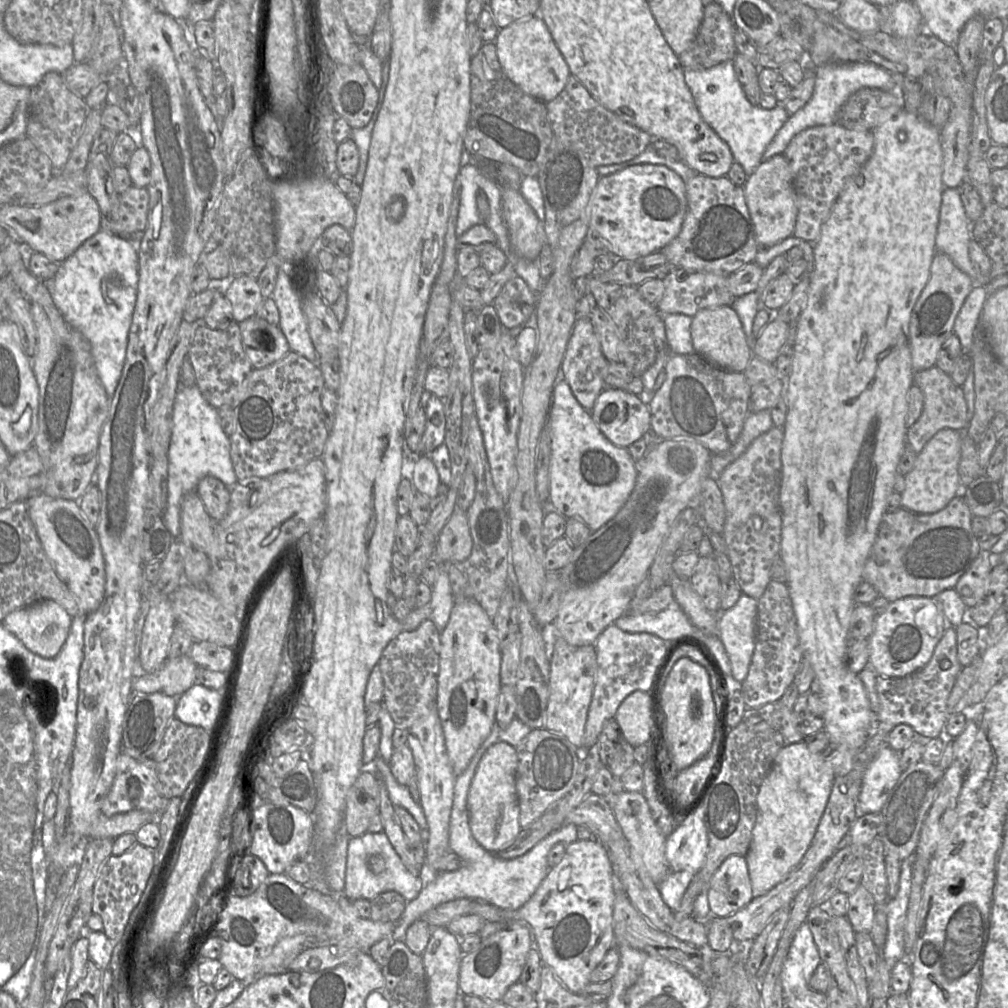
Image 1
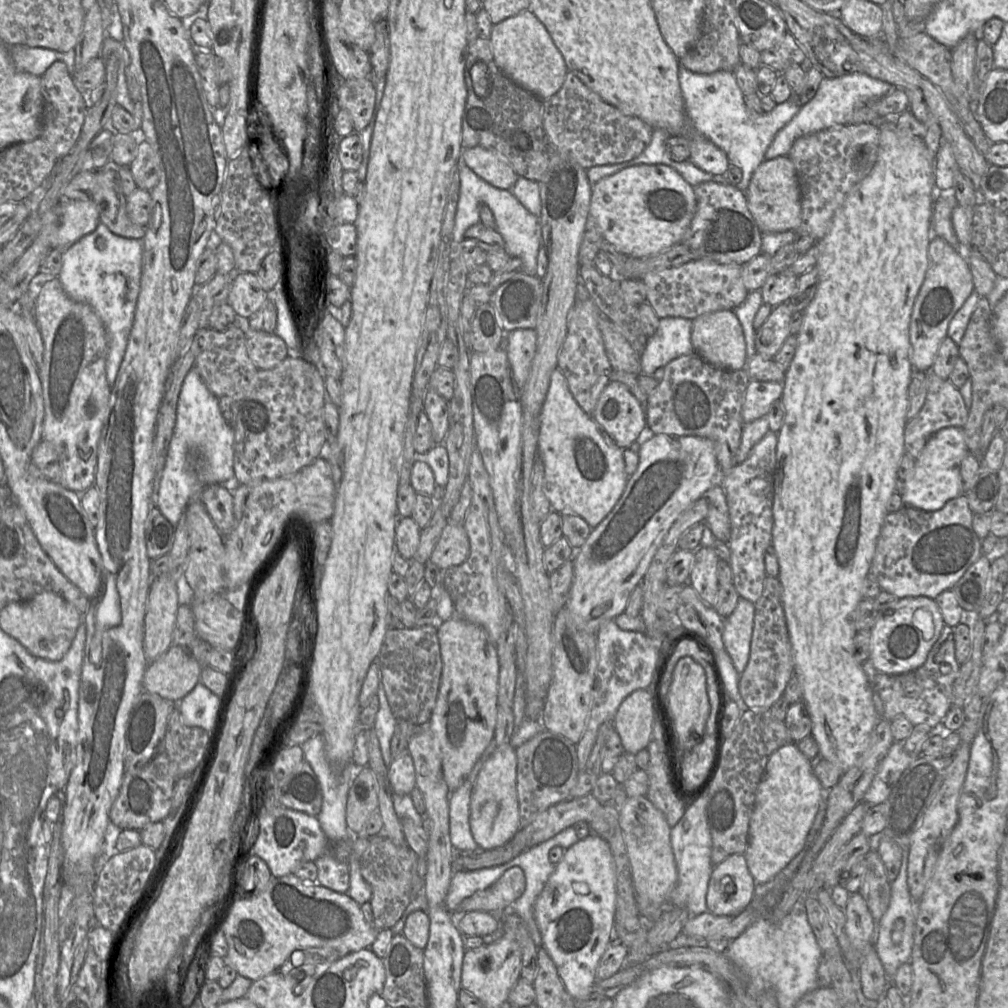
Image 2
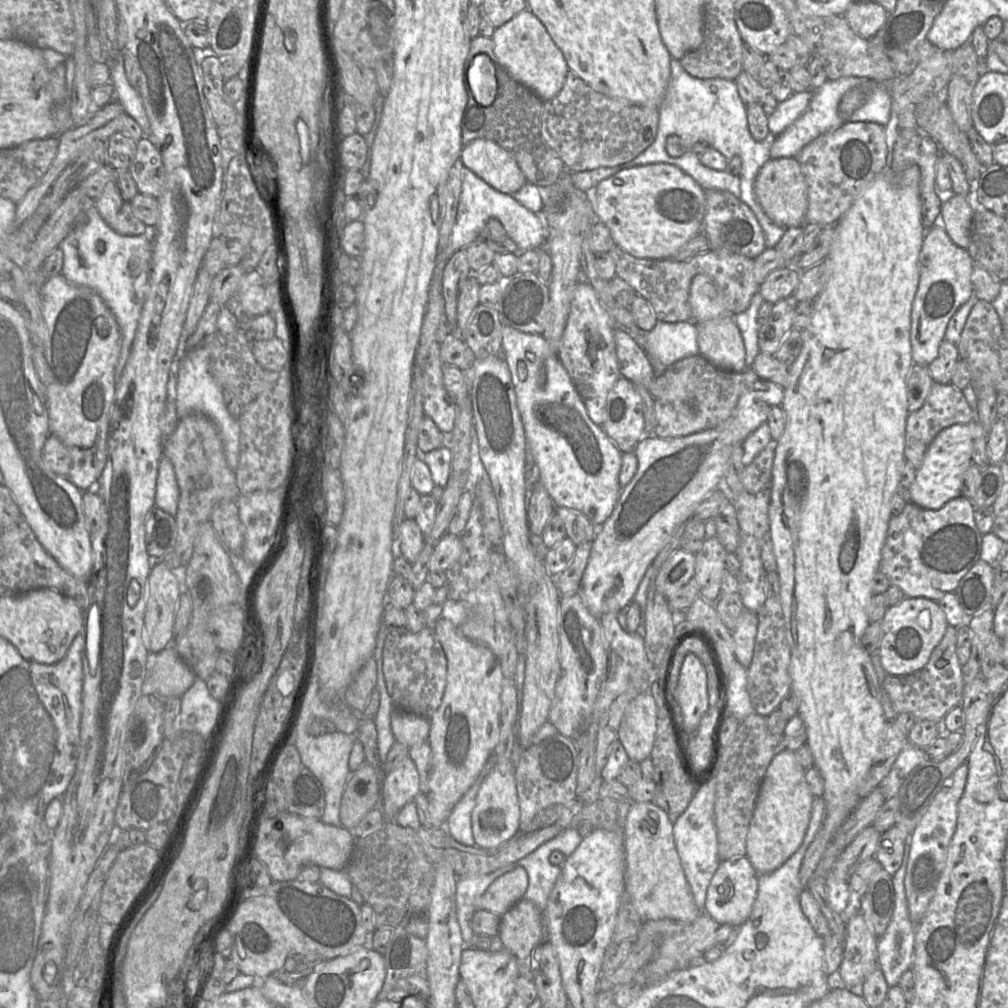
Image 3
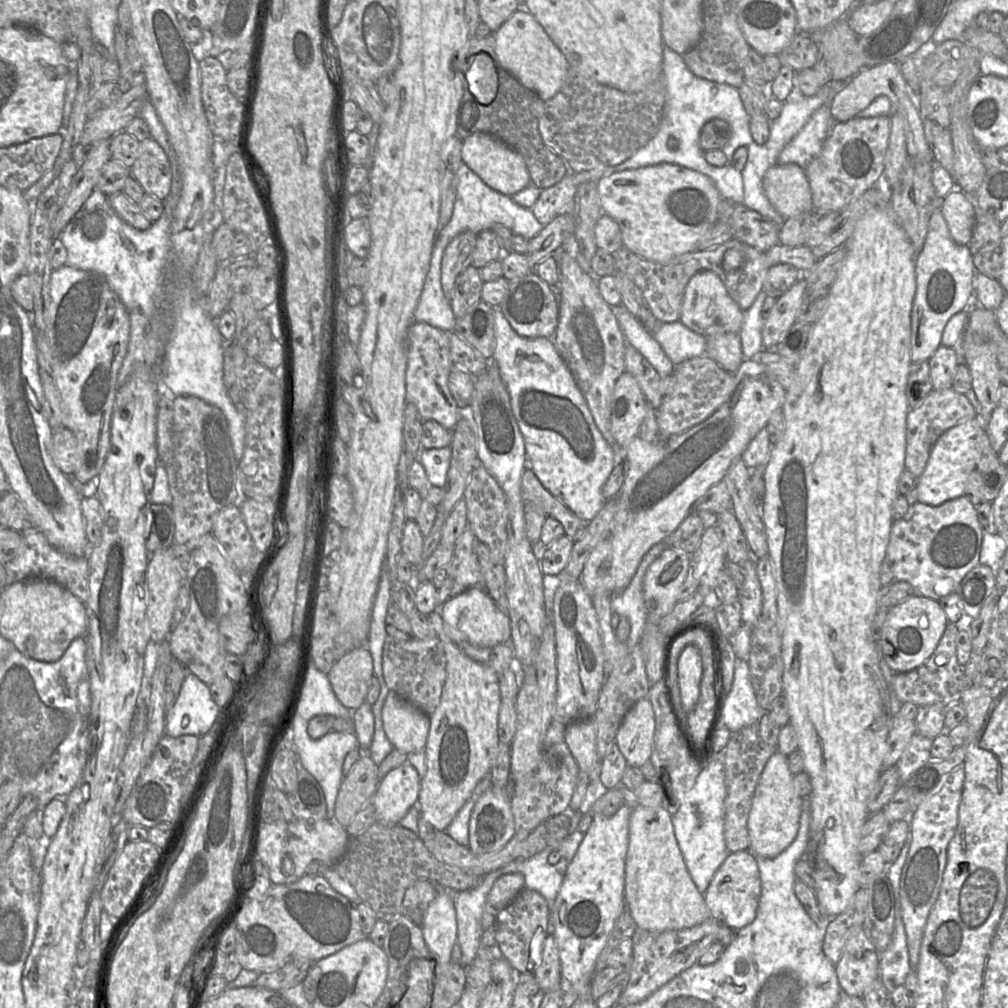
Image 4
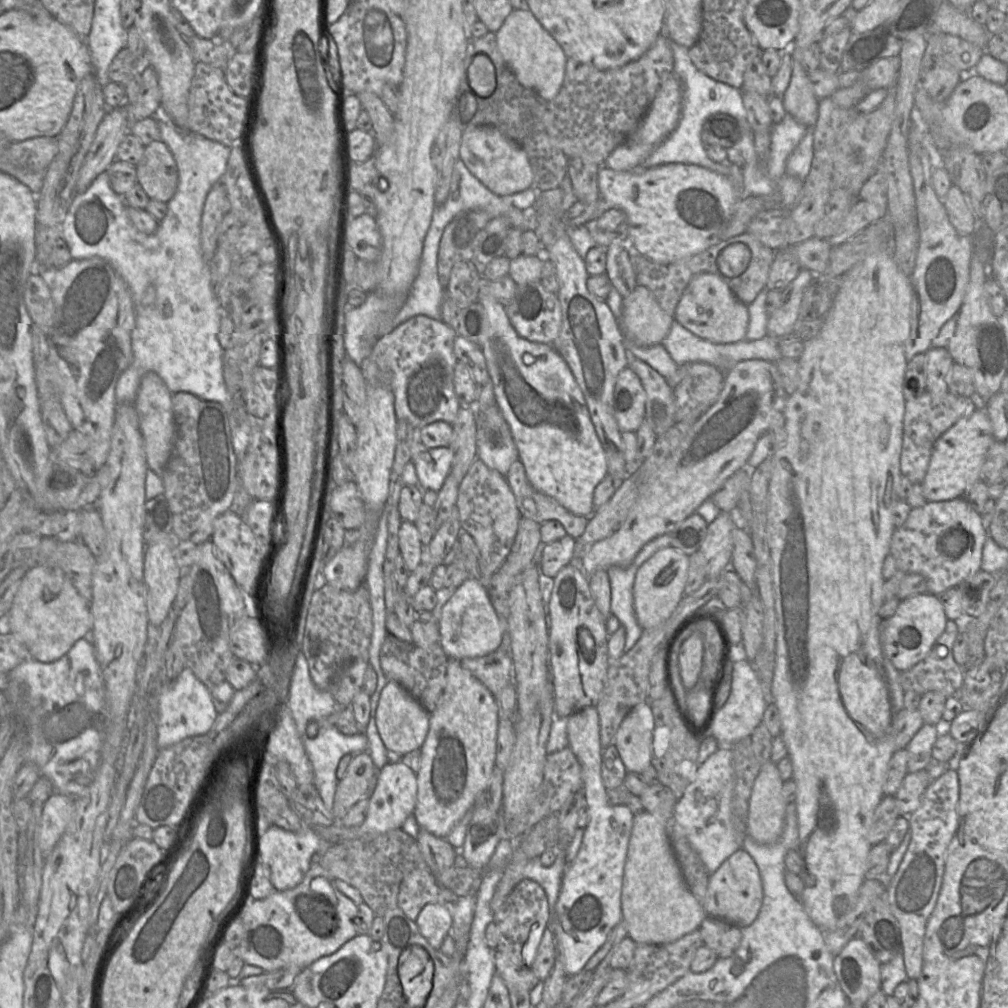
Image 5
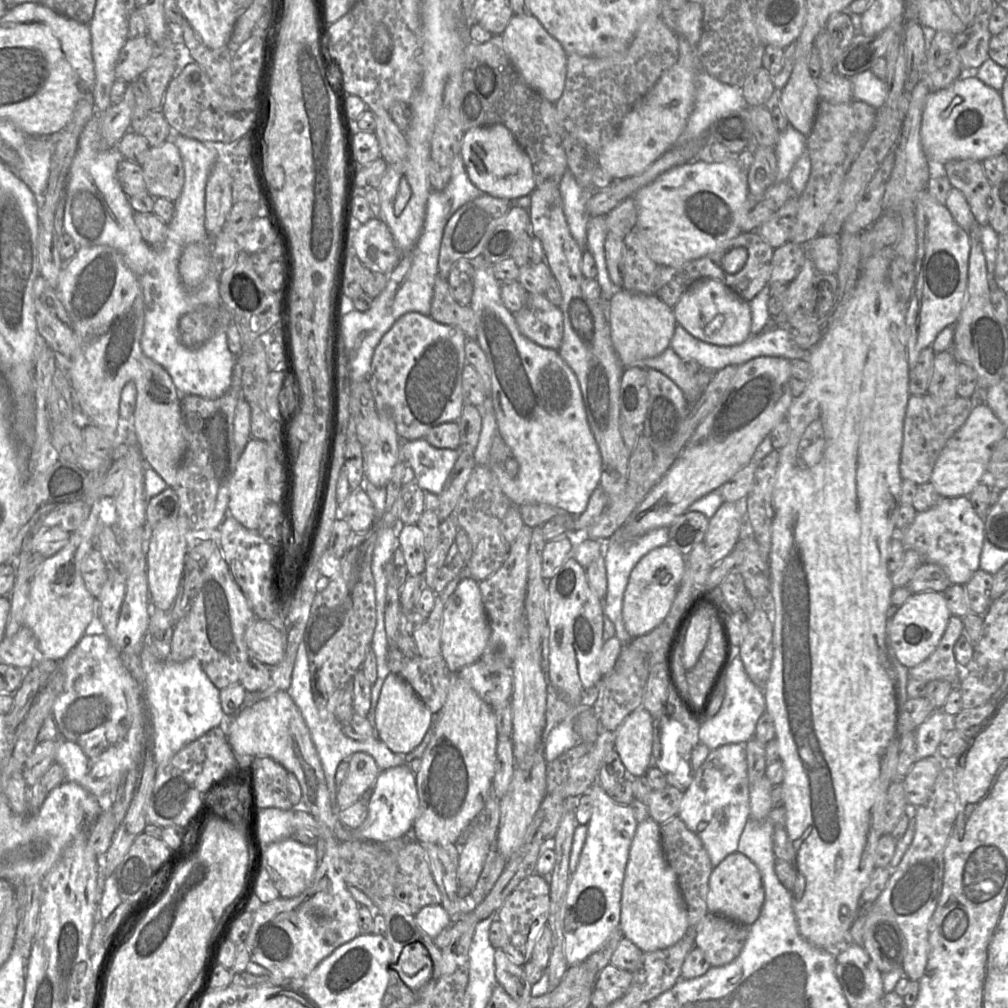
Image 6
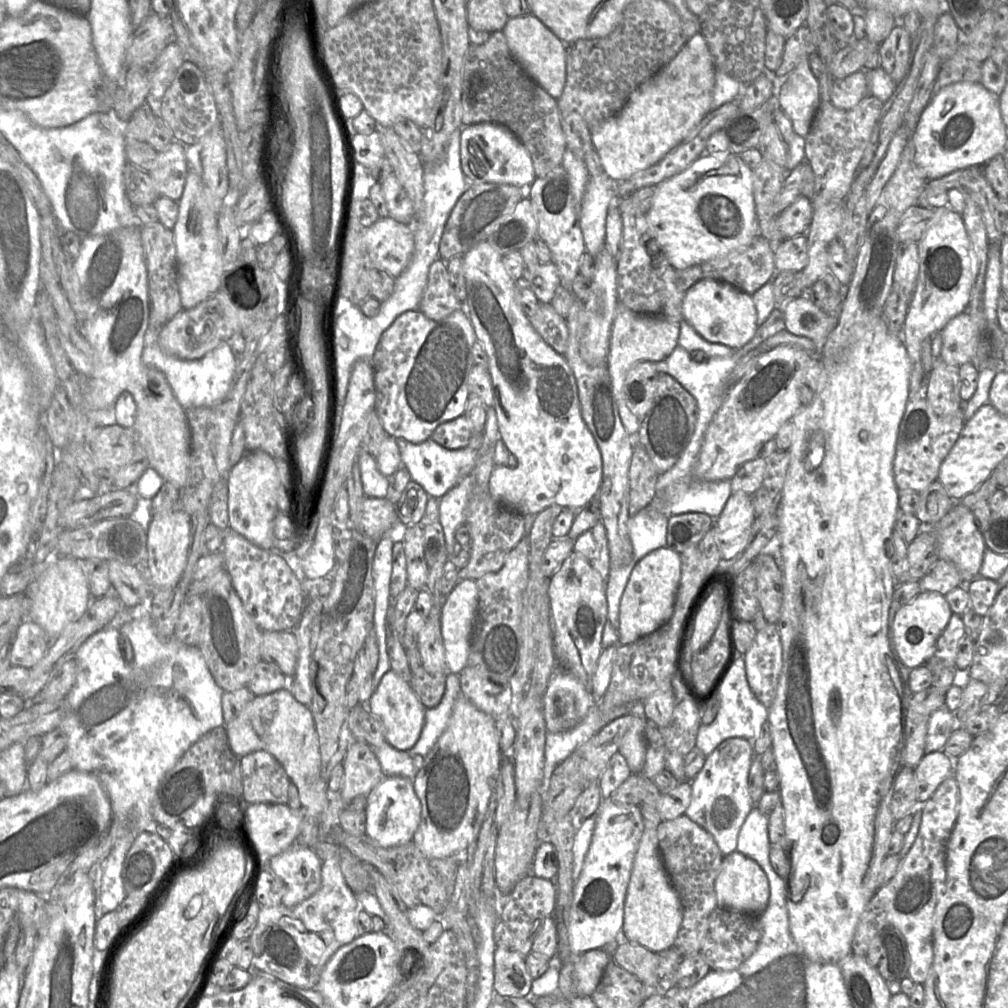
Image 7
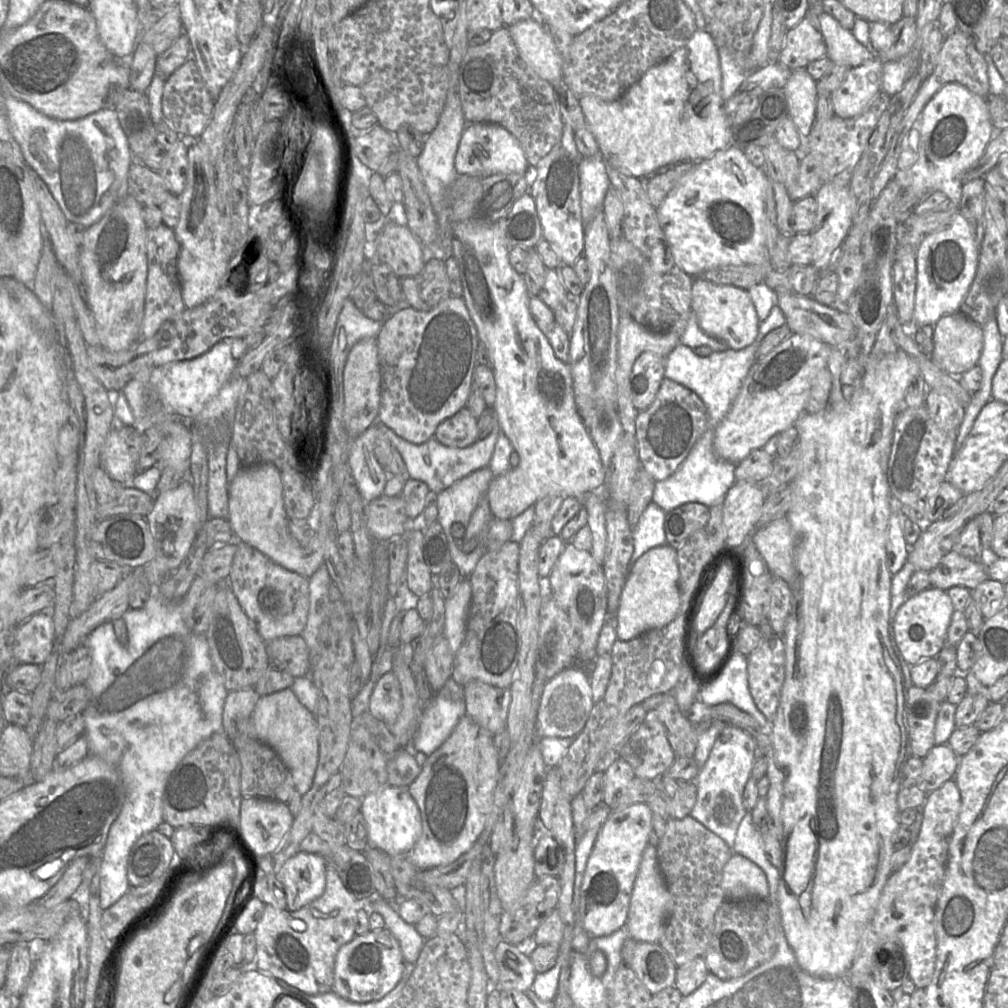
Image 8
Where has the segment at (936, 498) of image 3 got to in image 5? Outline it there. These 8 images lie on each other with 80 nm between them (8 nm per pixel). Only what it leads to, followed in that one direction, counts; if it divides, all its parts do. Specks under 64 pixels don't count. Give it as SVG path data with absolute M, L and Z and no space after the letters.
M985 409L973 410L948 429L934 444L929 467L921 484L927 502L963 498L981 478L982 466L994 440L991 421Z

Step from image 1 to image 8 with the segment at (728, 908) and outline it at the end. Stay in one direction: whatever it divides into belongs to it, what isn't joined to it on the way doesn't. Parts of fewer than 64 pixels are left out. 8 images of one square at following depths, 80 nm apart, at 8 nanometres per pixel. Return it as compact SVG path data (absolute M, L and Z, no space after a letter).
M733 853L722 872L721 887L725 899L768 899L769 884L765 872L753 861Z

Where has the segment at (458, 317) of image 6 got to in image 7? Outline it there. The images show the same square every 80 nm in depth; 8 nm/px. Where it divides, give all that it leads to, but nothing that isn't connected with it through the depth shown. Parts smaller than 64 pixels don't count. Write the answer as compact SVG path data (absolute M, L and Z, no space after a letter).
M436 259L429 268L428 282L419 310L431 320L439 321L463 306L450 285L446 262Z

